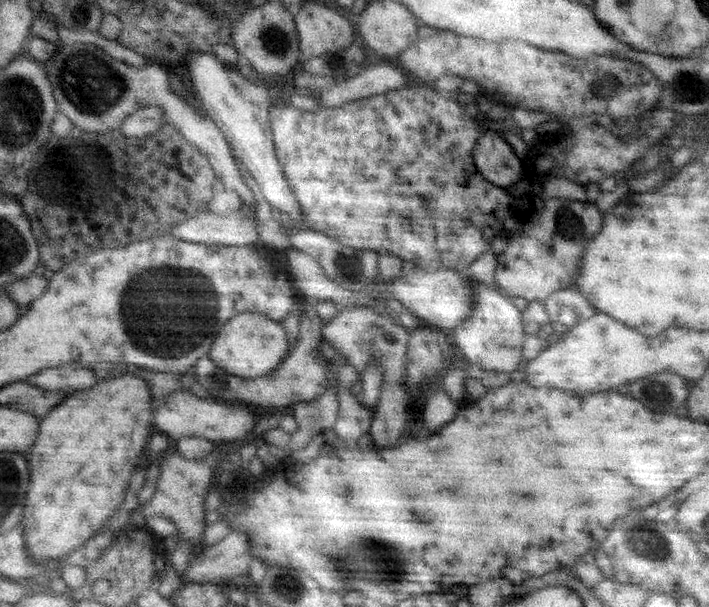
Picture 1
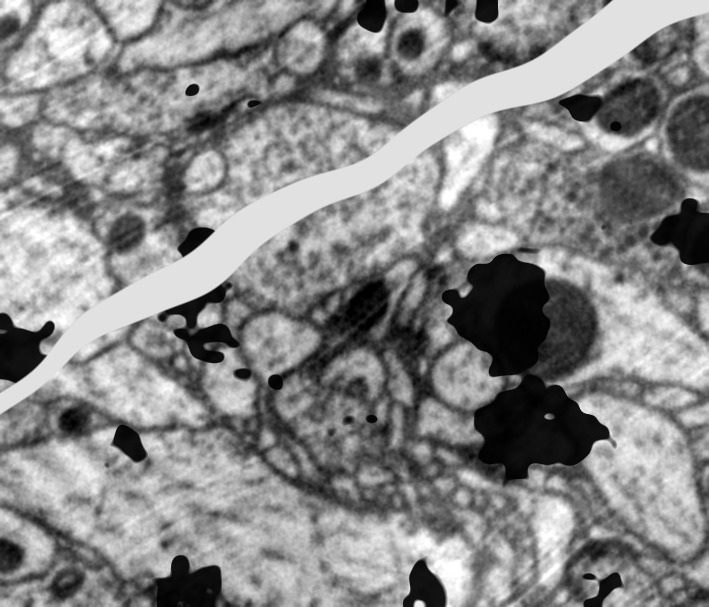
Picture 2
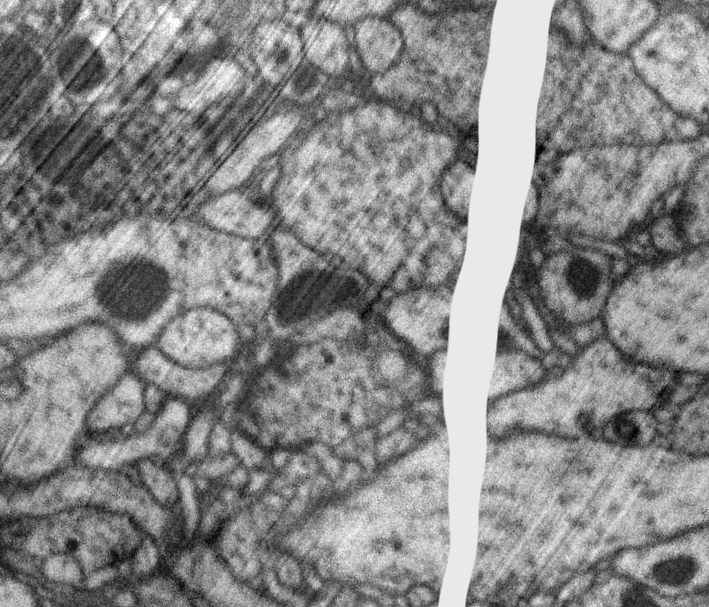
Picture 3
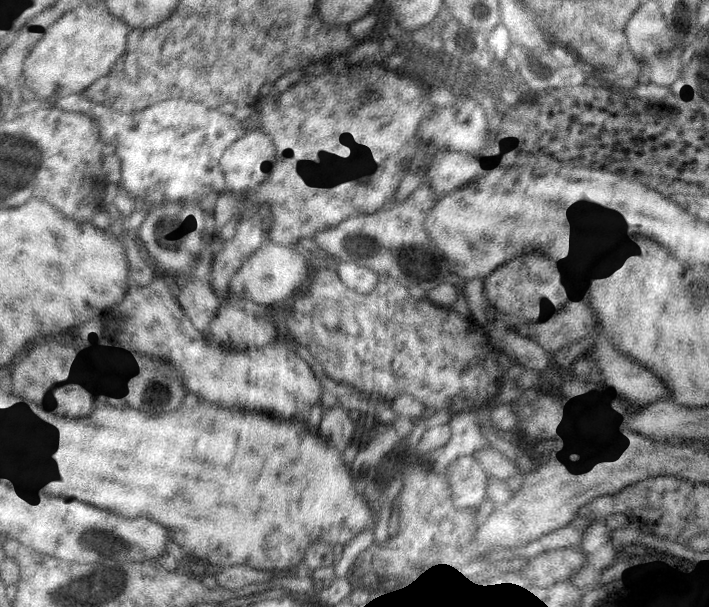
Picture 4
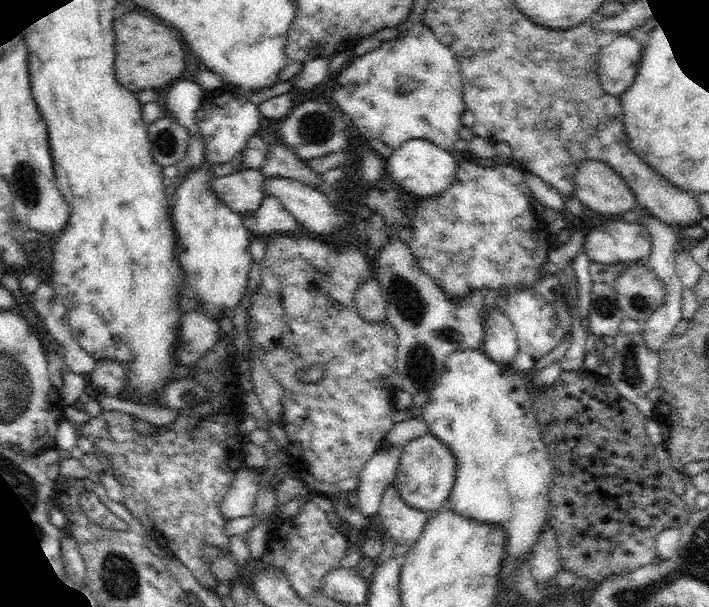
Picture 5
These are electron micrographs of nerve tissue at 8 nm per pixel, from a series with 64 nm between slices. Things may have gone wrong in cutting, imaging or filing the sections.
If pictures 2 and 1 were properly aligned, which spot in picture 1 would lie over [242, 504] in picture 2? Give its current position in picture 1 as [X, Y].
[479, 472]

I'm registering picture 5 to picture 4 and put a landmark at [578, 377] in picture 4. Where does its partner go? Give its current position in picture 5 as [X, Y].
[367, 549]

